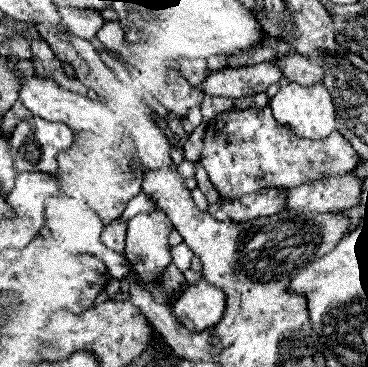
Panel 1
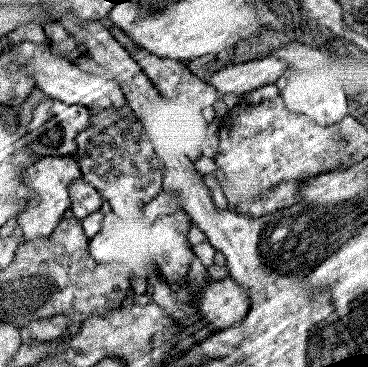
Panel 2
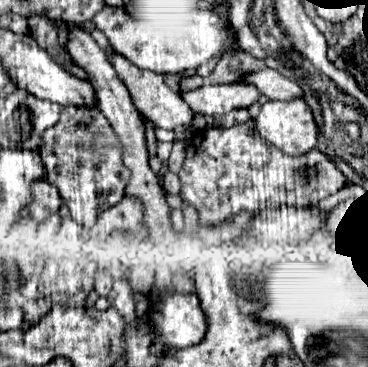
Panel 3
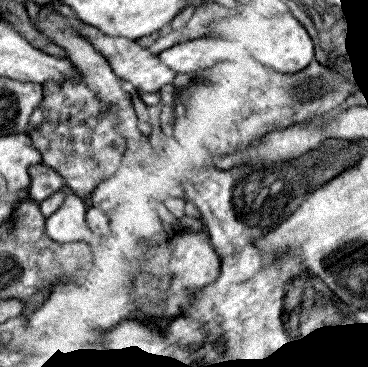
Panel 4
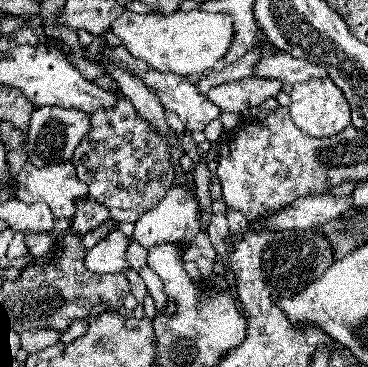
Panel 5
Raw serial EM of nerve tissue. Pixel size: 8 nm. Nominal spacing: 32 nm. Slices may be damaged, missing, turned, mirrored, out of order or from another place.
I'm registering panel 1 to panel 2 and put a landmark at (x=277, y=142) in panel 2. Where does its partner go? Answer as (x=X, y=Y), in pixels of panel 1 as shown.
(x=261, y=150)

